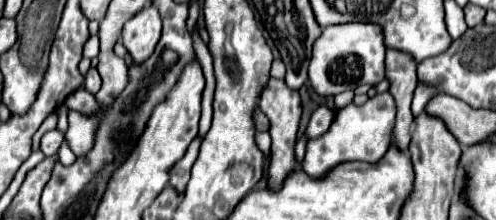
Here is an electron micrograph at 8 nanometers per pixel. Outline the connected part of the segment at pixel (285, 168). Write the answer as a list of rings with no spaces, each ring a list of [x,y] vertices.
[[[271,78],[267,82],[267,88],[263,90],[261,94],[261,110],[263,114],[269,116],[271,120],[271,140],[273,140],[273,146],[271,146],[271,160],[269,160],[269,186],[281,186],[283,178],[295,170],[299,164],[295,162],[295,156],[293,156],[293,148],[295,148],[295,140],[297,140],[297,130],[299,130],[299,120],[301,120],[301,98],[299,98],[299,92],[295,90],[289,90],[289,86],[283,82],[283,80],[275,80]]]

